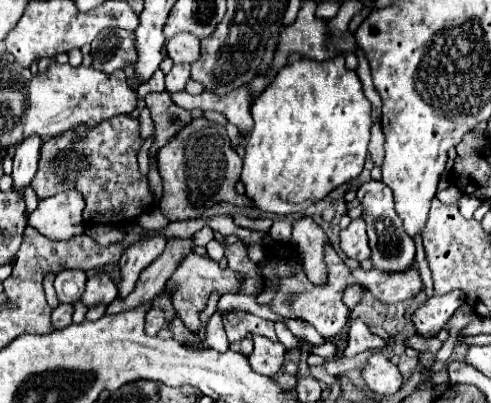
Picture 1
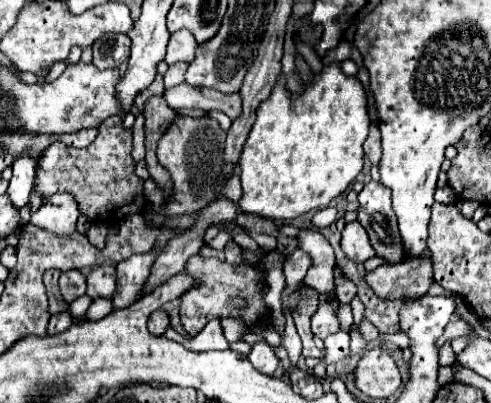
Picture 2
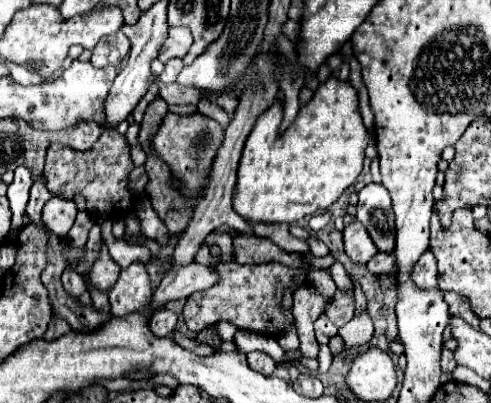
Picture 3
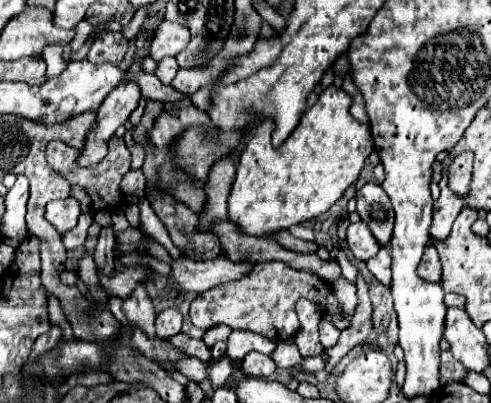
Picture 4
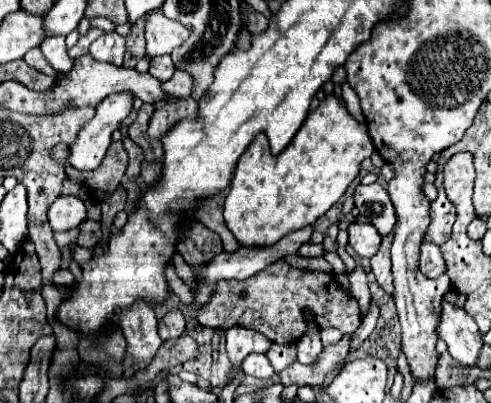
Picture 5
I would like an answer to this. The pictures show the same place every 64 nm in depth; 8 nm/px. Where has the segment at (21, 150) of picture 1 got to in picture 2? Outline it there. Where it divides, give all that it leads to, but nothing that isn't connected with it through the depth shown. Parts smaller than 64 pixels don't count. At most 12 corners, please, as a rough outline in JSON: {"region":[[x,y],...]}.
{"region":[[30,156],[14,162],[8,196],[14,208],[28,204],[36,162]]}

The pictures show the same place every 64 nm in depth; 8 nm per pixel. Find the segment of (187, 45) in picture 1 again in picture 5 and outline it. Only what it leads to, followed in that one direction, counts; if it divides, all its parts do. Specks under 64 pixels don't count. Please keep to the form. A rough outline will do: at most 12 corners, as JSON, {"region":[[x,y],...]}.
{"region":[[162,10],[148,14],[144,36],[150,58],[170,54],[190,30]]}

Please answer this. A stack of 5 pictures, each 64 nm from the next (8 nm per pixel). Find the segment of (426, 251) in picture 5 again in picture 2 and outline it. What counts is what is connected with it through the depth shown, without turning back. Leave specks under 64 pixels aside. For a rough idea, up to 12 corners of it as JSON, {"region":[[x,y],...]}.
{"region":[[428,252],[366,274],[380,298],[418,298],[432,286]]}

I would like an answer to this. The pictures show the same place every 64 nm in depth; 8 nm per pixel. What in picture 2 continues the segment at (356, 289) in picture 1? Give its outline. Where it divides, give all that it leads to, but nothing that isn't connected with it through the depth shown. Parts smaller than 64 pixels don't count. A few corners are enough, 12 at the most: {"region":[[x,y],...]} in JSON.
{"region":[[340,266],[334,268],[338,300],[348,304],[356,296],[356,284],[344,278]]}

